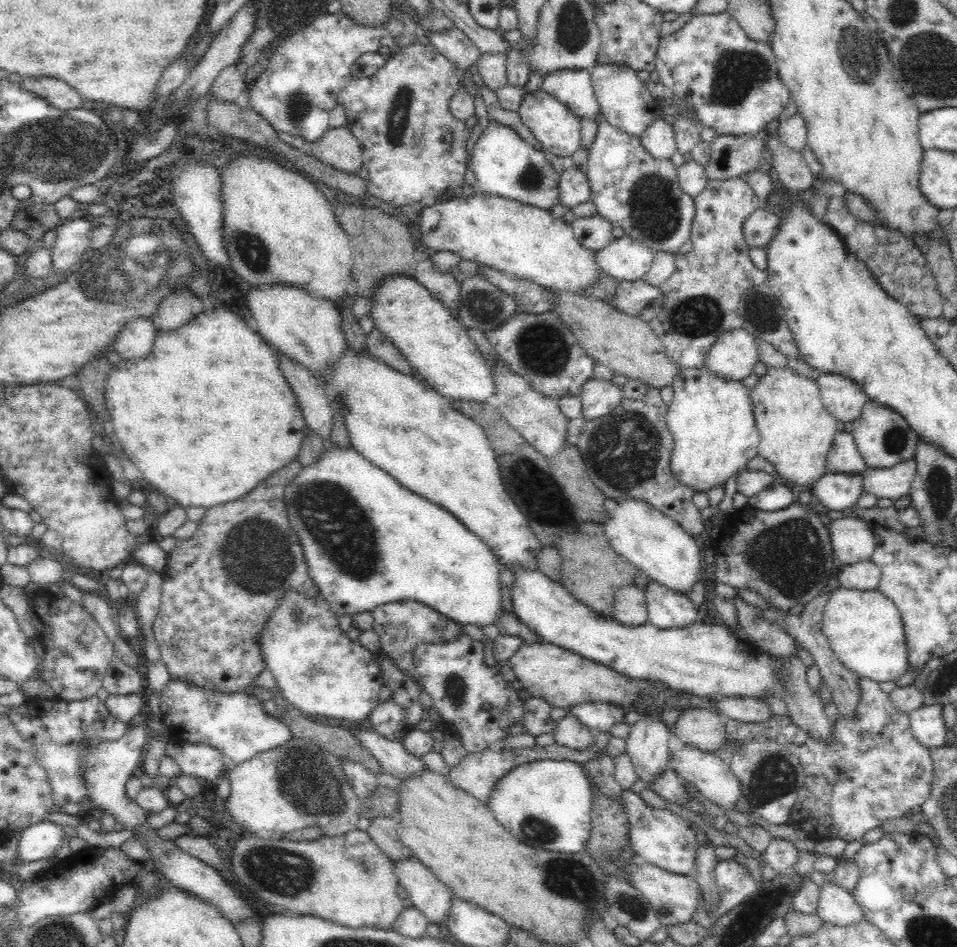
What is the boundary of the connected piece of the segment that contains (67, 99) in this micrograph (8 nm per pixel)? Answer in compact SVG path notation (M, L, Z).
M38 77L22 78L20 85L22 89L29 93L34 93L48 103L48 105L63 111L80 109L80 106L86 106L80 94L72 90L68 84L56 80L56 78Z

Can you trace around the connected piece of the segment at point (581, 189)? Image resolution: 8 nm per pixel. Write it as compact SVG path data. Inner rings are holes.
M568 167L559 178L559 204L572 209L591 200L587 173L580 168Z

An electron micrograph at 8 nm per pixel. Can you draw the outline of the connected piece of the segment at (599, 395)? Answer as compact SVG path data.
M591 378L584 382L578 394L583 407L583 417L586 421L606 416L616 409L625 399L622 389L612 381Z

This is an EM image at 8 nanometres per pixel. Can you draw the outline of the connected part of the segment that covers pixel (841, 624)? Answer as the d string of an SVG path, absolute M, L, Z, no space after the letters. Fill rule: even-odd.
M834 589L826 603L822 627L837 660L859 677L879 683L896 682L910 669L902 616L896 604L879 589Z

